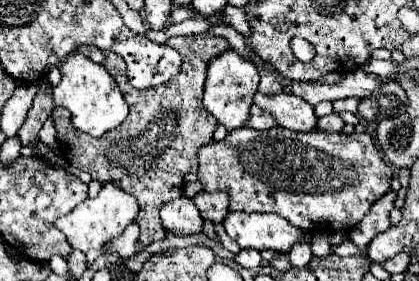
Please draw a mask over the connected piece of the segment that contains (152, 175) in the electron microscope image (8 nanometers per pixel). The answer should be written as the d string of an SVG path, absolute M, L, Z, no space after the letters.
M208 33L172 37L168 39L168 47L176 49L182 55L182 67L170 81L148 91L132 91L132 85L126 77L124 59L120 59L120 55L116 53L106 53L104 67L116 79L126 103L130 105L130 115L126 117L126 121L120 123L120 127L108 131L108 135L100 139L84 135L72 127L68 111L54 111L60 153L64 155L64 159L72 167L88 171L92 179L100 181L102 185L114 181L118 187L124 187L138 199L140 213L134 221L140 225L140 241L144 245L150 245L152 241L164 237L158 211L164 203L182 197L184 175L190 171L196 173L198 149L212 141L212 133L218 123L202 105L206 67L210 59L230 49L224 37Z

